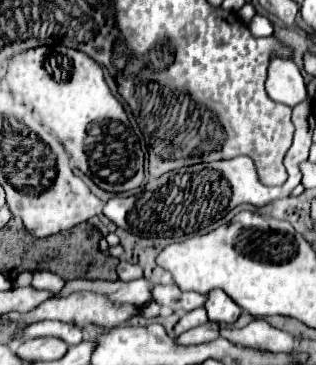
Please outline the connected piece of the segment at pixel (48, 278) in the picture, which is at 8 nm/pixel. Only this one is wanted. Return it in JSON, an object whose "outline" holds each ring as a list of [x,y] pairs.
{"outline":[[[38,271],[34,273],[34,279],[32,279],[32,285],[34,287],[40,287],[40,289],[50,289],[52,293],[58,293],[60,287],[62,287],[62,279],[54,273],[48,273],[48,271]]]}

